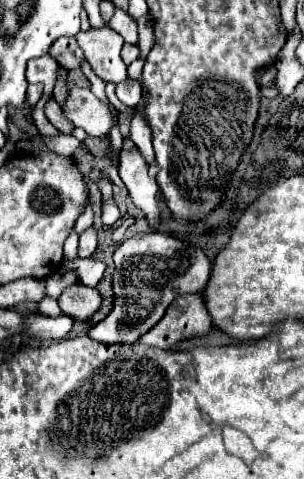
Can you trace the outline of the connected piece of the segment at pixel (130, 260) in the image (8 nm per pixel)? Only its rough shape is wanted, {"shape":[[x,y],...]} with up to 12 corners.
{"shape":[[140,232],[114,250],[114,308],[88,336],[134,344],[202,294],[204,252]]}

